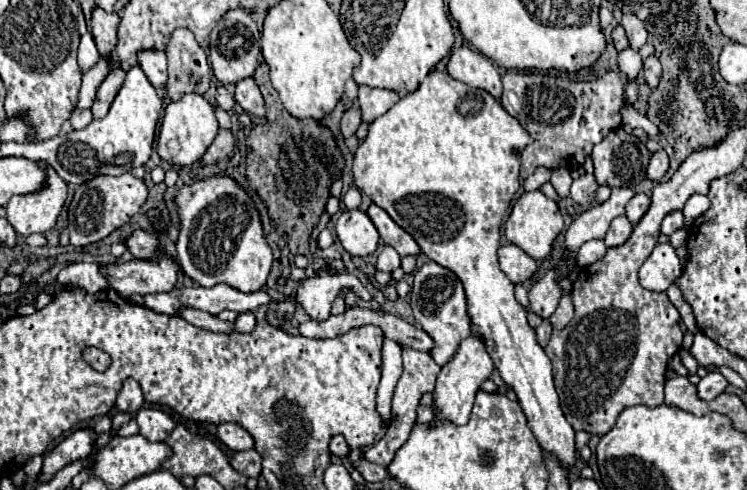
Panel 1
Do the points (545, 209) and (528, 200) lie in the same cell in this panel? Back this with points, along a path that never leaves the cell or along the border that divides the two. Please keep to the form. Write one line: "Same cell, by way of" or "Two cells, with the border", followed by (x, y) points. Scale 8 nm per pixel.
Same cell, by way of (537, 202)

